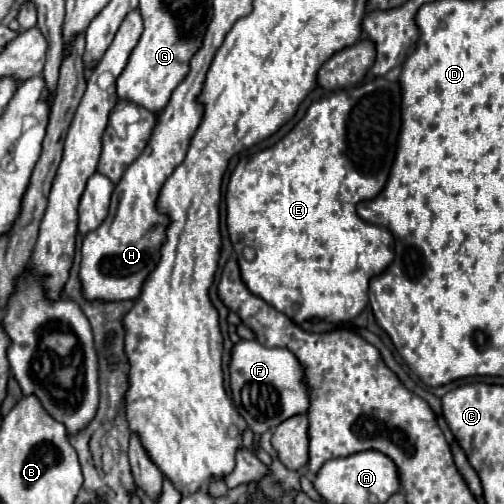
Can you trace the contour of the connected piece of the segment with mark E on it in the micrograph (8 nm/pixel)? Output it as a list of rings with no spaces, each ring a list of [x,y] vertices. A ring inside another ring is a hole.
[[[376,78],[368,84],[358,86],[358,88],[340,90],[340,92],[334,92],[326,98],[320,98],[320,100],[310,104],[306,116],[282,140],[278,140],[274,146],[258,152],[258,156],[252,154],[252,156],[240,158],[238,166],[234,168],[234,172],[230,176],[228,190],[226,190],[228,234],[230,234],[230,240],[232,240],[232,246],[238,254],[240,270],[244,268],[242,270],[244,272],[244,284],[254,296],[262,298],[264,302],[268,302],[270,306],[274,306],[276,310],[286,314],[296,324],[302,324],[304,320],[310,320],[310,318],[322,318],[322,320],[336,322],[336,324],[354,320],[368,304],[368,282],[370,282],[370,278],[382,274],[390,266],[390,262],[394,260],[394,252],[392,252],[394,238],[392,238],[390,230],[386,230],[382,226],[368,224],[362,218],[358,218],[356,204],[360,200],[374,198],[384,188],[384,184],[388,180],[388,174],[390,174],[390,168],[392,168],[392,162],[394,162],[394,156],[396,156],[396,142],[398,142],[398,132],[400,132],[400,122],[402,122],[402,118],[400,118],[400,100],[402,100],[402,96],[400,96],[398,82],[390,82],[386,78]],[[246,246],[254,248],[254,252],[256,252],[256,258],[252,262],[242,258],[242,250]]]

